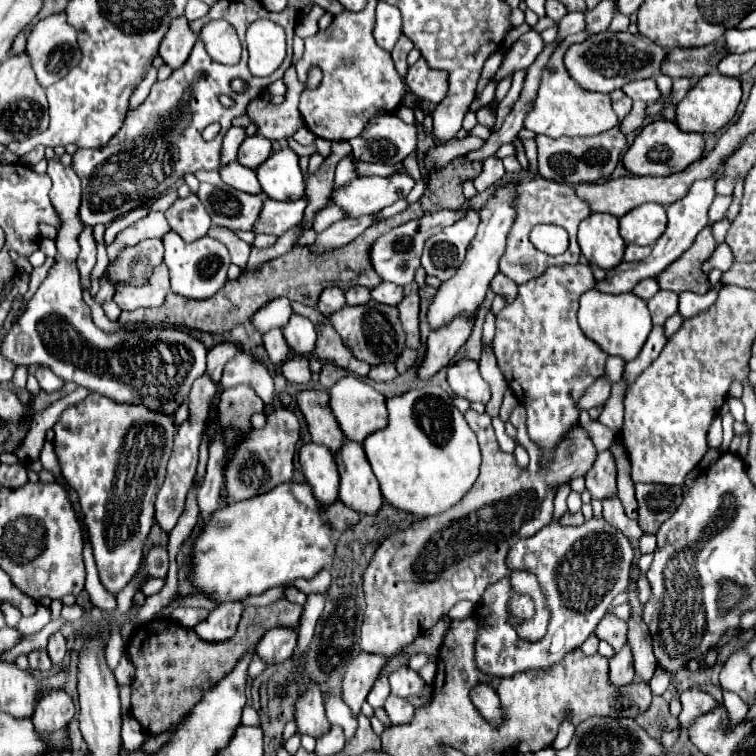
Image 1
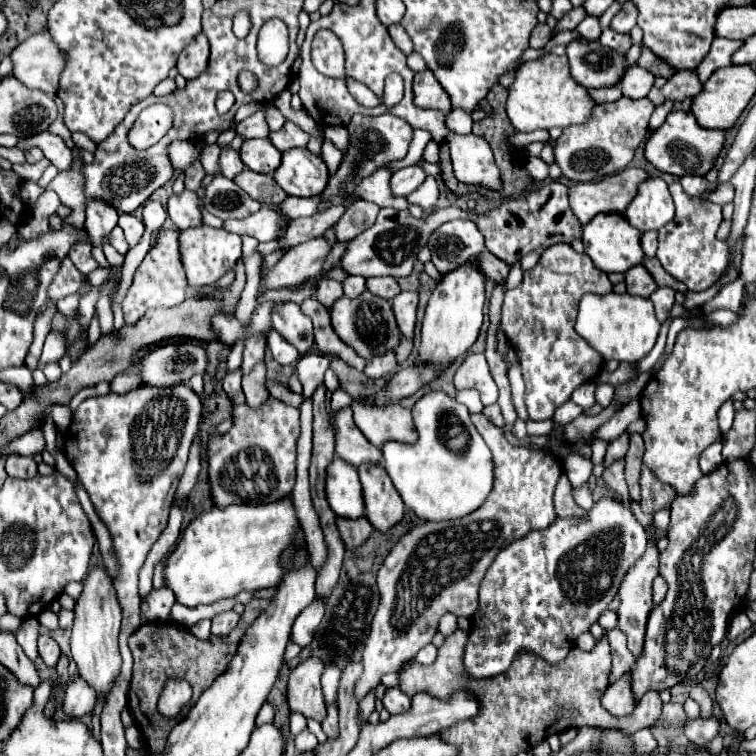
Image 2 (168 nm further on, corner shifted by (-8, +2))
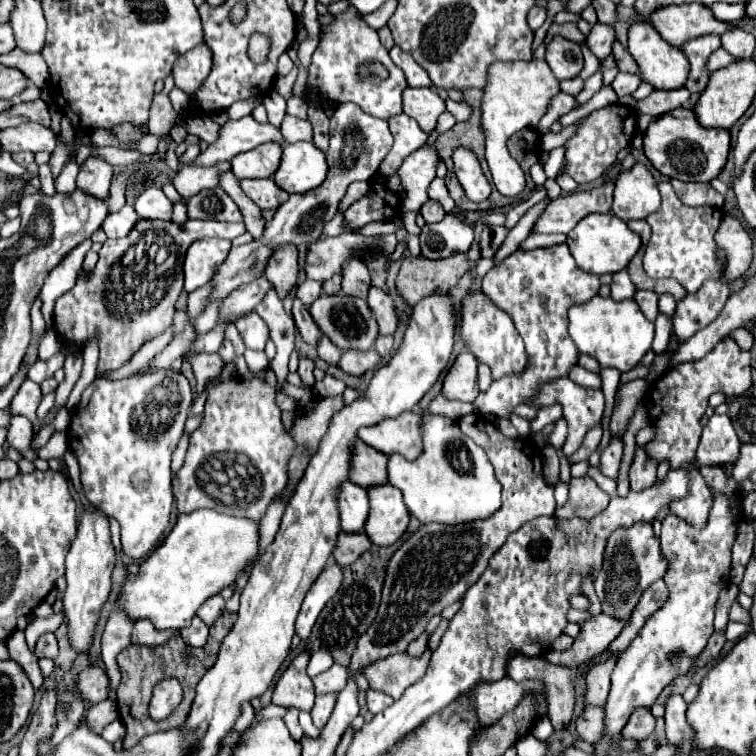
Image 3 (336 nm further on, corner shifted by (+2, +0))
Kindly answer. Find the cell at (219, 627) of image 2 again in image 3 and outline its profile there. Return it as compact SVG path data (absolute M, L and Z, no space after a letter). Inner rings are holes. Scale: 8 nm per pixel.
M212 596L212 600L206 600L202 606L200 606L200 612L198 612L198 618L208 624L208 626L214 626L214 622L218 620L220 612L224 610L224 598L222 596Z

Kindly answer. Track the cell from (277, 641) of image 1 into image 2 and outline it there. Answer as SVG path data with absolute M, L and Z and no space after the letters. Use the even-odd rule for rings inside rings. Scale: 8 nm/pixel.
M314 598L314 602L300 612L300 616L296 618L296 622L292 626L292 642L300 644L300 646L308 646L312 642L314 632L324 616L324 608L326 608L326 600Z

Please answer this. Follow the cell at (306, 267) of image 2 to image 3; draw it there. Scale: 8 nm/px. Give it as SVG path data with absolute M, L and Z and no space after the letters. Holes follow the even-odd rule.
M266 276L256 278L254 282L242 284L240 288L236 288L220 306L220 320L224 320L226 316L232 314L242 314L242 312L250 312L256 308L256 304L260 304L260 300L264 300L266 292L272 290L274 286L270 284L270 280Z

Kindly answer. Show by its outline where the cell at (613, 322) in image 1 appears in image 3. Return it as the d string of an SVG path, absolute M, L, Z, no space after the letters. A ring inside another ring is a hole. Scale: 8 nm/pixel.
M594 296L590 302L576 304L568 310L570 338L576 342L582 354L588 354L600 362L600 366L612 366L620 372L632 370L640 358L652 348L654 324L640 312L636 300L616 302L612 298Z

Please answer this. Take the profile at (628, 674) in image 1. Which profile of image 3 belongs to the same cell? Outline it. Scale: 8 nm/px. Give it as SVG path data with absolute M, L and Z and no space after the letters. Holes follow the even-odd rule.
M588 704L580 718L576 718L576 728L582 740L596 744L604 734L604 708Z

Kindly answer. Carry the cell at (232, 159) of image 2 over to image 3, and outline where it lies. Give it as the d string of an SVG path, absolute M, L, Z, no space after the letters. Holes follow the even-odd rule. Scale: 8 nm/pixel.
M220 162L214 166L196 166L188 164L180 168L180 176L176 174L172 184L181 196L189 200L198 192L210 188L215 188L220 184L220 176L230 170L230 162Z

